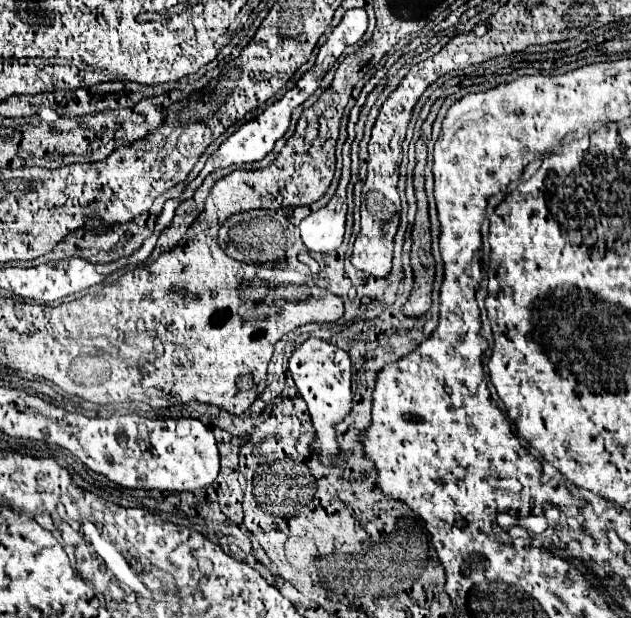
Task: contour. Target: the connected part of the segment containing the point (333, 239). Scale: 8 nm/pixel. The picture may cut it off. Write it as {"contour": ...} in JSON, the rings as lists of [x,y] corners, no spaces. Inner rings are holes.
{"contour":[[[343,168],[339,188],[329,200],[329,204],[317,212],[311,212],[307,218],[301,220],[299,224],[301,240],[309,252],[333,252],[341,246],[347,212],[345,200],[347,184],[349,184],[349,168]]]}

